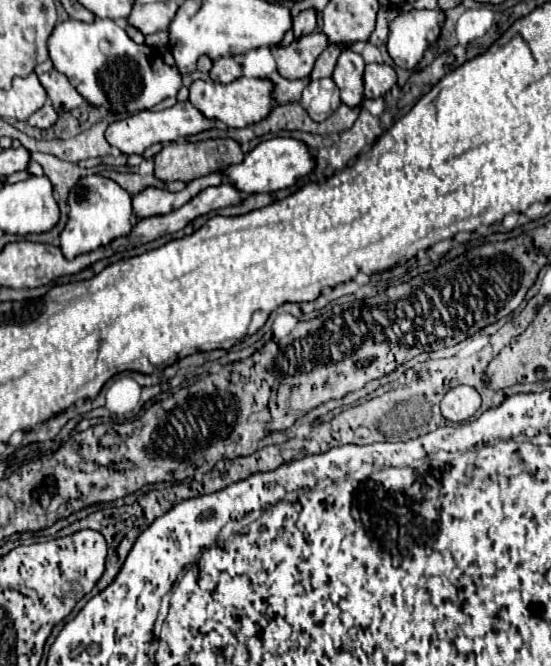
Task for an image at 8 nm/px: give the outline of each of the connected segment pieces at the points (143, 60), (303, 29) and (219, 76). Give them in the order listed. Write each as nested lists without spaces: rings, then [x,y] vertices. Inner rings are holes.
[[[97,18],[91,24],[79,20],[65,20],[57,24],[47,38],[49,58],[61,74],[77,88],[93,106],[105,106],[117,116],[129,116],[139,110],[153,108],[169,96],[177,96],[181,88],[181,74],[167,66],[157,50],[147,44],[135,44],[127,32],[113,20]],[[121,62],[121,68],[113,68]]]
[[[307,8],[293,18],[295,38],[299,38],[301,34],[311,34],[315,30],[315,26],[317,26],[317,12],[313,8]]]
[[[221,56],[213,62],[211,80],[221,82],[221,84],[229,84],[229,82],[241,78],[241,76],[243,76],[243,68],[233,56]]]

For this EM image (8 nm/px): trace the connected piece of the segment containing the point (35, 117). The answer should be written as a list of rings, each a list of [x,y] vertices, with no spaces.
[[[49,100],[43,104],[43,108],[39,108],[35,114],[31,114],[27,120],[29,126],[35,126],[39,130],[49,130],[55,122],[57,122],[57,112],[53,110]]]

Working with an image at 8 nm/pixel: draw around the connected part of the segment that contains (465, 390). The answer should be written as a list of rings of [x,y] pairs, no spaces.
[[[457,386],[441,400],[441,414],[451,422],[469,420],[481,406],[481,396],[471,386]]]

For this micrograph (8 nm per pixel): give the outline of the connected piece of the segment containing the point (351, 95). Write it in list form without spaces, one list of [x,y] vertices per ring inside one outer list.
[[[349,48],[341,52],[333,70],[333,80],[341,90],[341,100],[345,104],[359,106],[363,98],[363,76],[361,76],[363,68],[365,68],[365,62],[357,52]]]

